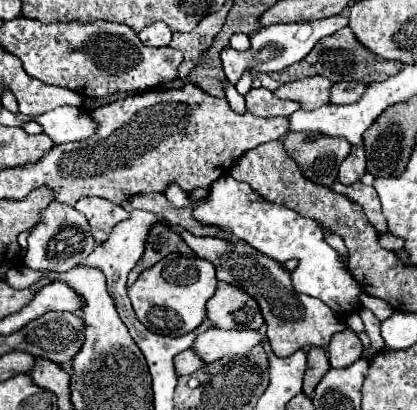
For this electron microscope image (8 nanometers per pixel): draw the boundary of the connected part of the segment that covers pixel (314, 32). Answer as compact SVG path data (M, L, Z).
M331 16L325 20L315 20L315 22L297 22L297 24L275 24L275 26L267 26L265 30L259 30L255 36L251 36L251 48L245 52L237 52L233 48L225 48L221 52L221 64L223 64L223 72L227 76L227 80L235 86L239 82L239 78L243 76L245 70L249 72L281 72L287 66L303 60L313 46L329 34L335 34L337 30L341 30L343 26L347 26L347 16Z

